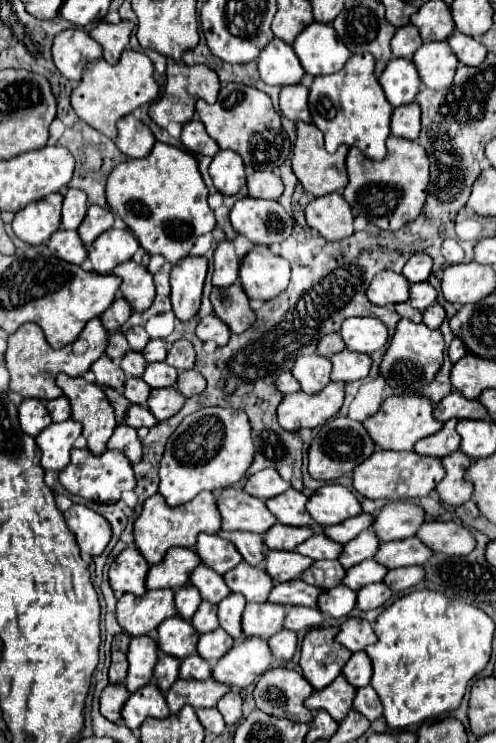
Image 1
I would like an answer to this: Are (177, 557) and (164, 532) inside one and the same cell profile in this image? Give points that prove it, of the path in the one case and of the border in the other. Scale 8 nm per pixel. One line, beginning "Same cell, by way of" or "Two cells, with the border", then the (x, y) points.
Two cells, with the border (151, 565), (158, 564), (158, 562), (161, 562), (164, 559), (166, 552), (169, 551), (170, 548), (186, 547), (195, 549)

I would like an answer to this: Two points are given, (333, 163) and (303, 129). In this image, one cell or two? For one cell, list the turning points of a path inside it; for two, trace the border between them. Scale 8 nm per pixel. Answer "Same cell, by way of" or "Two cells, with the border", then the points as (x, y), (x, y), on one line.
Same cell, by way of (330, 161)

